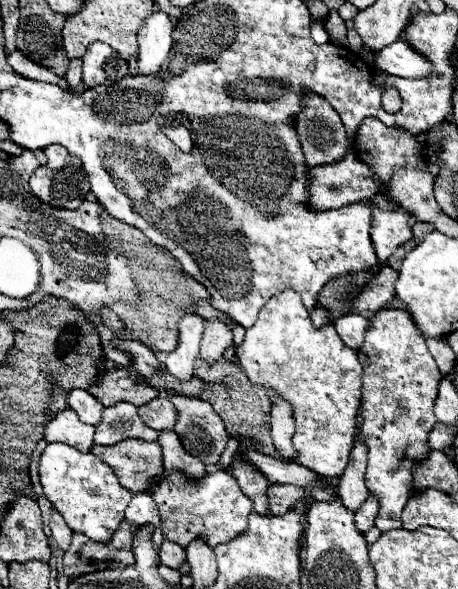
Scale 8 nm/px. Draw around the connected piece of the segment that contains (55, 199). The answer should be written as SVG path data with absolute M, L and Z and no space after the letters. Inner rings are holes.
M48 146L44 148L46 154L46 164L40 166L32 176L30 176L30 190L32 194L52 206L52 208L80 208L80 204L84 202L86 194L90 192L90 180L82 168L82 162L78 156L72 156L64 146Z

